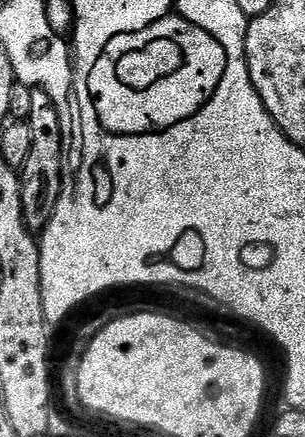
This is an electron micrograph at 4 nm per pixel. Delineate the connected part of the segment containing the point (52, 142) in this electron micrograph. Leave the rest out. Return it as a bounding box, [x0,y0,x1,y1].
[18,89,64,235]

